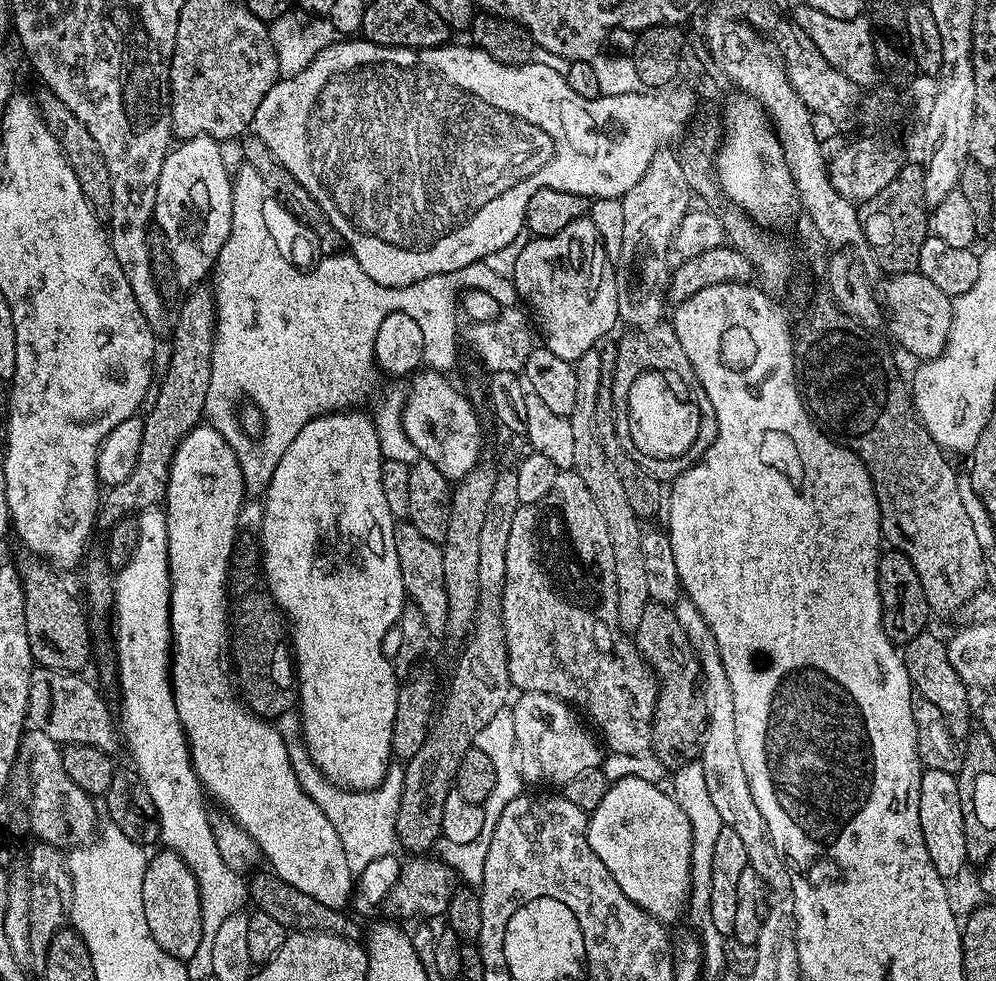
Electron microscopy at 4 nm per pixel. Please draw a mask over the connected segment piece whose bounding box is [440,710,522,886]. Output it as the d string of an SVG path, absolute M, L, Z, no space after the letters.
M505 710L494 714L494 719L486 726L482 726L482 730L478 730L474 746L478 750L482 750L482 754L488 755L490 762L494 762L494 774L496 775L494 790L490 790L490 796L484 803L482 832L471 842L456 844L448 840L445 841L441 845L443 848L442 853L440 853L443 862L456 866L459 877L470 886L478 886L484 877L486 853L490 850L491 839L494 836L494 826L497 825L502 810L508 802L513 800L515 796L521 795L522 792L520 767L516 765L514 718L511 711Z

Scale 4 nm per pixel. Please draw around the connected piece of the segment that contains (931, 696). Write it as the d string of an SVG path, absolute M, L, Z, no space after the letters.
M925 630L919 632L908 644L903 645L902 655L913 689L922 698L934 702L938 710L942 710L944 720L953 736L967 737L974 728L974 704L968 701L968 695L970 695L968 685L962 682L958 670L950 666L947 643L943 639L940 641L932 630Z

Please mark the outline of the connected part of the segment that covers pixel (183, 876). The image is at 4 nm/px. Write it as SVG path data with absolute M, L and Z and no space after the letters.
M160 850L157 856L153 855L146 866L146 878L142 878L142 906L146 910L146 926L150 926L150 934L154 938L154 942L158 942L158 946L162 946L162 950L166 955L174 957L176 960L188 961L198 951L198 944L202 940L202 906L200 905L200 891L198 890L198 882L194 878L194 874L190 870L190 866L186 864L184 859L176 852Z

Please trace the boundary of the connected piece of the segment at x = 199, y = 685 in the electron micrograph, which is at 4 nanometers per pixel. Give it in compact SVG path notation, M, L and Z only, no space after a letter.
M211 426L190 429L172 456L168 492L162 501L168 517L168 621L172 623L174 653L170 660L172 693L176 696L184 739L188 741L192 769L196 771L205 793L224 804L229 812L227 815L256 840L259 855L264 860L268 859L276 871L273 872L275 879L286 882L294 890L302 890L302 894L310 894L310 898L318 898L322 906L340 910L344 900L351 901L354 896L354 873L348 869L342 838L338 838L338 830L330 826L330 818L318 810L310 794L298 786L294 766L290 766L290 754L286 754L286 742L282 742L282 734L278 734L275 723L255 716L245 707L230 675L228 570L241 527L240 507L244 499L246 493L240 463L236 451L229 446L223 434Z

